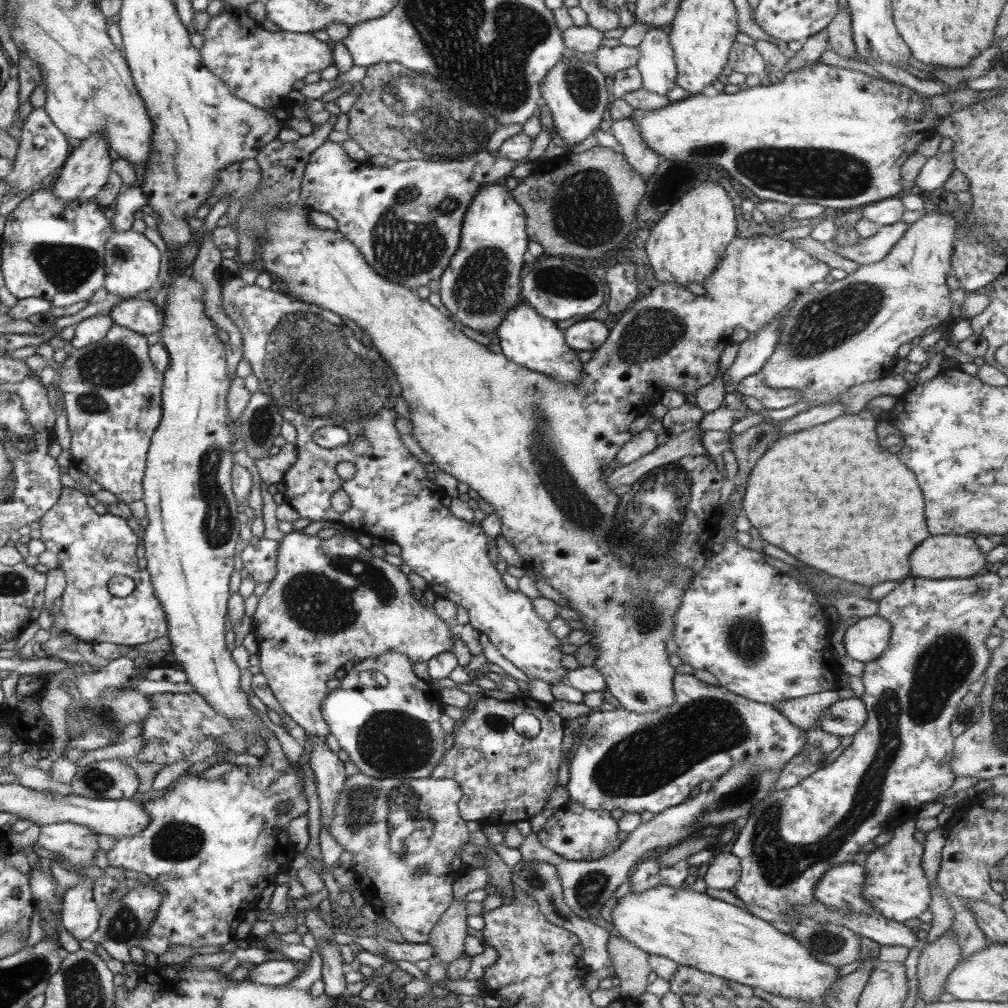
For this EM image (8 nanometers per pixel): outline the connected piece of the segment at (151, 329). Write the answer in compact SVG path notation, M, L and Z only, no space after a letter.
M148 298L121 299L111 308L109 315L114 323L143 335L160 333L166 325L166 315Z

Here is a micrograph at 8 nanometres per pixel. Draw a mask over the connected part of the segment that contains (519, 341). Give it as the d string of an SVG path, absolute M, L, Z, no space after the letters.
M525 299L520 300L519 305L512 307L507 315L502 317L495 330L500 339L498 344L502 348L502 354L508 360L544 373L561 383L578 383L584 378L584 364L578 358L578 351L568 346L564 331L556 322L543 317L532 308Z

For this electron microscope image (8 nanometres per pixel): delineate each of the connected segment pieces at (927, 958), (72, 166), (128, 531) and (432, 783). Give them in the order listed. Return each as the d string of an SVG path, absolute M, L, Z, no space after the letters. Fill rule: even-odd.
M950 929L946 934L942 934L938 940L929 943L922 950L918 961L917 979L918 979L918 994L922 995L922 999L928 1002L939 1001L938 996L944 994L944 982L948 978L948 974L956 968L960 963L960 948L958 942L954 938L954 932Z
M94 133L74 146L74 150L68 155L64 166L61 168L60 177L54 184L53 193L65 201L92 201L100 189L107 184L108 176L111 176L112 158L108 152L108 139L101 134Z
M64 487L58 503L40 520L40 524L40 543L44 549L58 554L58 560L60 560L58 568L64 572L66 578L66 588L61 595L62 603L56 615L58 631L73 634L75 638L86 643L109 642L126 646L152 642L156 638L167 635L170 629L167 613L155 593L154 580L151 579L150 572L138 566L138 558L136 558L138 536L132 532L132 528L126 524L124 518L109 513L102 516L96 514L88 506L86 494L78 492L75 488ZM116 575L130 577L136 584L136 588L126 598L120 599L108 591L110 579Z
M361 772L349 776L340 791L328 831L338 844L344 846L344 851L354 854L349 867L355 873L366 904L388 919L406 943L428 943L430 932L454 902L455 879L471 869L459 857L459 850L470 840L471 833L459 813L462 795L460 785L451 778L372 778ZM419 866L428 866L428 869L417 874Z

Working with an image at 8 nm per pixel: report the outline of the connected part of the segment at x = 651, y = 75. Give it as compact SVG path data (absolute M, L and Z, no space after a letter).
M652 27L639 44L642 90L666 96L676 84L677 66L674 49L668 37L668 28Z

